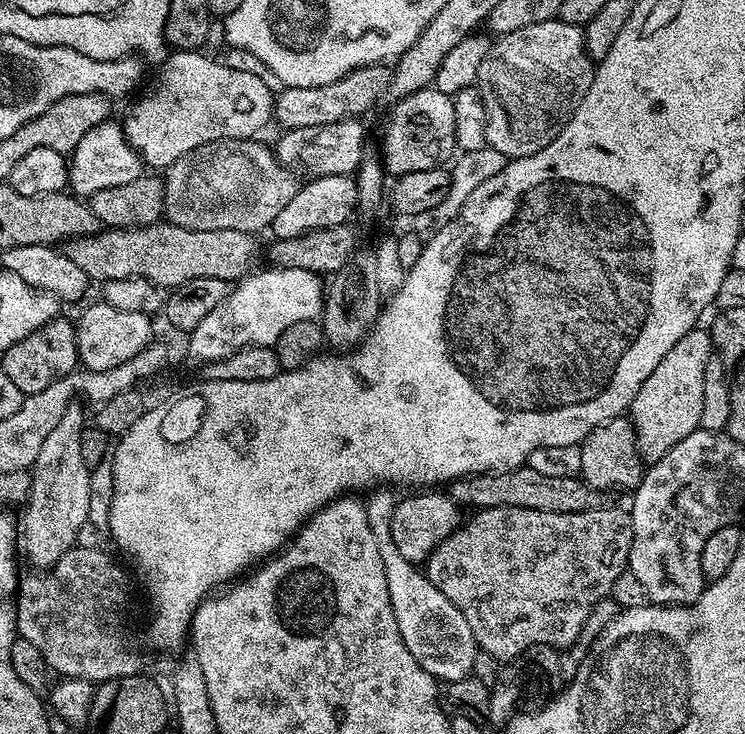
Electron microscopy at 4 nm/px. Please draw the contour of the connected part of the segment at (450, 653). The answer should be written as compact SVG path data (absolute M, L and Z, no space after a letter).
M381 487L367 497L368 525L374 533L374 542L378 542L378 554L382 554L382 566L386 570L386 586L390 589L390 606L394 606L394 619L398 621L398 634L402 634L402 642L406 642L406 650L418 658L422 670L440 682L461 680L473 675L476 667L478 645L470 630L470 622L462 618L462 610L438 590L434 582L417 565L406 562L402 554L398 554L398 546L394 546L394 538L390 530L392 515L398 499L389 487Z

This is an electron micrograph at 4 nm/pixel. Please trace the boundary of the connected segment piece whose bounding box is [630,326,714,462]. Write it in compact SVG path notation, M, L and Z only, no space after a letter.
M707 327L691 328L670 354L654 366L654 374L642 382L638 394L630 405L630 419L636 428L636 448L644 462L655 462L664 457L682 438L700 428L702 418L702 374L706 374L706 362L714 354L711 331Z

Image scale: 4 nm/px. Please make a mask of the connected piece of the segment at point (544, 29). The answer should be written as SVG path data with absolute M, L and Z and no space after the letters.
M559 18L505 32L497 40L500 41L489 47L486 62L478 70L478 91L488 102L493 88L508 116L488 115L486 145L517 160L542 150L564 129L586 90L590 90L594 61L584 45L583 27Z

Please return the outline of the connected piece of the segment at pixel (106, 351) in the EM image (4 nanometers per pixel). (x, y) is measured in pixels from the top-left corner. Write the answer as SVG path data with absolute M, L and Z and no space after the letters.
M97 302L92 304L76 325L76 354L79 363L87 371L114 370L114 366L122 366L122 362L130 362L134 354L138 354L147 344L153 343L153 317L146 312L131 312L130 310L114 310L114 306Z

